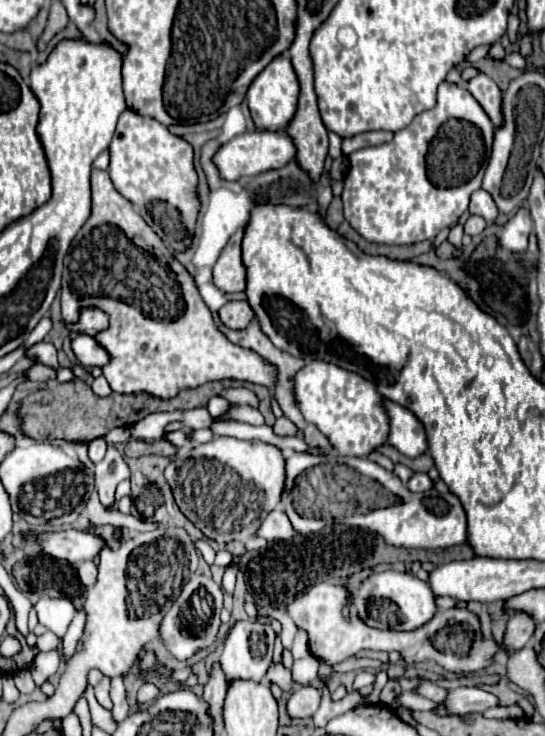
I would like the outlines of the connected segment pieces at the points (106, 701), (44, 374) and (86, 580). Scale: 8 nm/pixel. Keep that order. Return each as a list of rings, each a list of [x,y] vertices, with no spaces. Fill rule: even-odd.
[[[104,678],[104,680],[98,684],[98,688],[96,688],[96,700],[98,700],[98,704],[104,706],[104,708],[112,708],[112,700],[110,700],[108,692],[110,692],[110,680]]]
[[[30,366],[26,372],[28,372],[30,380],[36,380],[36,382],[50,382],[50,380],[56,380],[56,370],[54,370],[54,368]]]
[[[86,560],[86,562],[80,562],[80,564],[76,566],[76,572],[78,572],[78,578],[80,578],[80,582],[82,582],[86,588],[94,586],[94,582],[96,582],[96,576],[98,576],[98,570],[96,570],[96,564],[94,564],[94,562],[90,562],[90,560]]]

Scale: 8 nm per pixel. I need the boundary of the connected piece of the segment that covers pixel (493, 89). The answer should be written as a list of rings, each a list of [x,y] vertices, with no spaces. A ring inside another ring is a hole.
[[[478,74],[466,86],[468,86],[470,94],[478,100],[478,104],[484,108],[484,112],[490,116],[492,124],[500,128],[504,124],[502,90],[494,84],[494,80],[490,80],[486,74]]]

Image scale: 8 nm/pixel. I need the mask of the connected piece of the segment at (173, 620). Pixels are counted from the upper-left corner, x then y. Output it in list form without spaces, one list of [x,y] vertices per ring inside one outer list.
[[[208,576],[190,578],[190,582],[186,582],[180,596],[160,622],[160,640],[164,642],[168,652],[184,662],[192,658],[198,650],[206,650],[216,640],[218,628],[222,624],[220,622],[222,606],[224,606],[224,592],[220,584],[216,584]]]

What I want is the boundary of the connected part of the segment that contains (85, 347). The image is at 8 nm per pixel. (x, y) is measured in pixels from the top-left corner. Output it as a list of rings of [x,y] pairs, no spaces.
[[[84,332],[72,334],[72,352],[82,366],[102,368],[106,364],[106,350],[102,350],[102,346],[98,346],[98,342]]]

